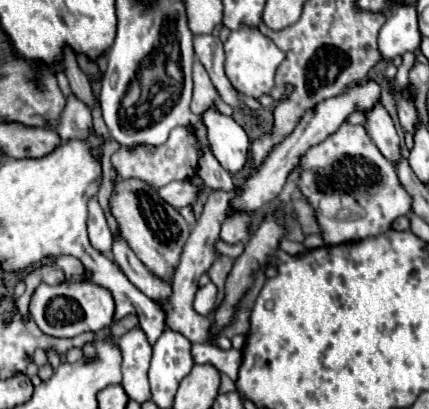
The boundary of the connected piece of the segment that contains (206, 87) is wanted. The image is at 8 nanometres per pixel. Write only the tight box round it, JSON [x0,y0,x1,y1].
[192,60,232,114]

